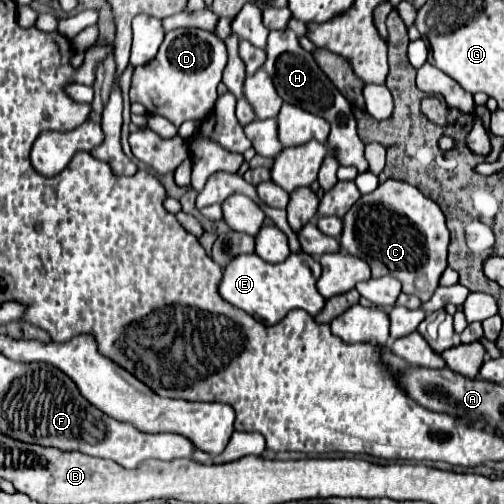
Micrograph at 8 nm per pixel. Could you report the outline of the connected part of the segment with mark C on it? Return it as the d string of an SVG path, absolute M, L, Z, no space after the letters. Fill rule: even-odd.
M386 179L376 191L362 195L342 221L342 249L350 255L366 259L372 269L372 277L396 277L402 283L402 291L416 295L422 303L432 297L434 289L438 287L438 279L446 269L450 239L444 213L432 199L424 197L410 183Z

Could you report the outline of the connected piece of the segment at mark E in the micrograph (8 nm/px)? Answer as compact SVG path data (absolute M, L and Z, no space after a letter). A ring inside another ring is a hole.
M256 253L242 254L232 257L222 269L218 293L224 301L250 313L260 323L276 325L292 309L304 309L314 317L324 307L324 297L316 289L316 279L318 275L312 273L302 253L290 255L286 261L278 264L267 263Z

